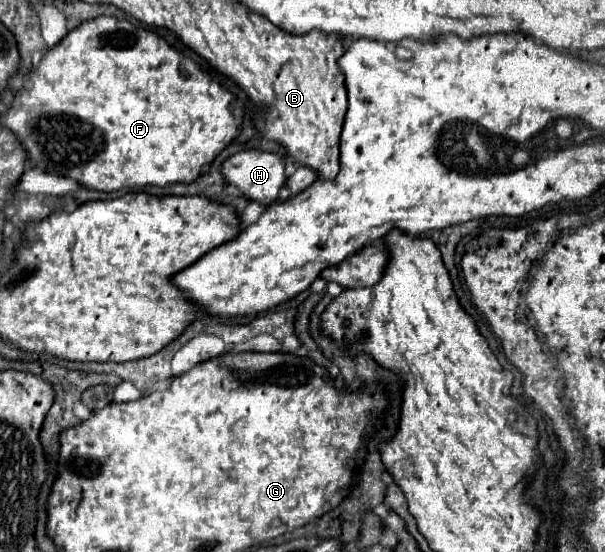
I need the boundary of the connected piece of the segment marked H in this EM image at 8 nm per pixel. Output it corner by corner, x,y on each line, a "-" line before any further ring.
239,151
223,161
221,175
227,183
235,185
249,201
269,205
277,199
285,183
283,159
267,151

